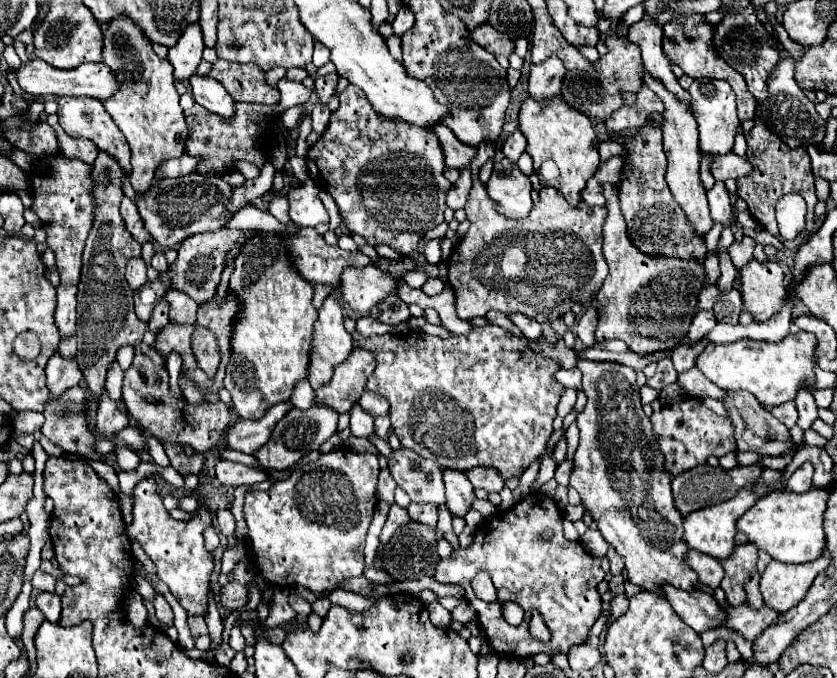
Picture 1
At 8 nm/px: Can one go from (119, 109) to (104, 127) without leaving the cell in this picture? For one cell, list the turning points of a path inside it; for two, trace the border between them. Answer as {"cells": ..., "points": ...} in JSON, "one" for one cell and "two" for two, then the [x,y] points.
{"cells":"two","points":[[103,102],[106,111],[120,128],[130,146],[132,170],[128,175]]}

